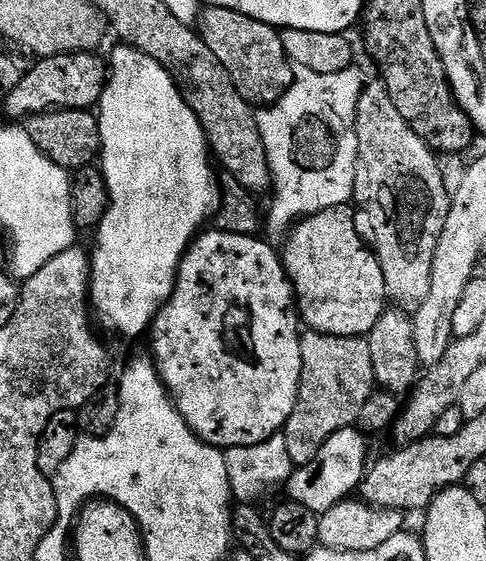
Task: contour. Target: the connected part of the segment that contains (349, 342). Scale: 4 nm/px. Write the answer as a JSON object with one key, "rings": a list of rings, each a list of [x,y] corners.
{"rings":[[[307,330],[302,335],[302,376],[296,405],[284,428],[288,456],[293,466],[308,465],[332,433],[354,427],[360,417],[360,409],[375,390],[372,354],[365,338],[357,335],[336,337]]]}

